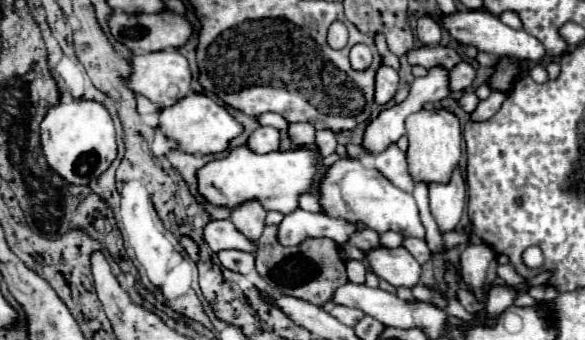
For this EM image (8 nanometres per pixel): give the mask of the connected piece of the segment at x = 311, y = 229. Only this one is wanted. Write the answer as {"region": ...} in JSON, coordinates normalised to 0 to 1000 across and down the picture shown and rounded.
{"region":[[[506,618],[485,635],[485,647],[479,653],[475,706],[485,724],[506,724],[523,700],[557,694],[557,700],[568,700],[574,718],[591,718],[595,694],[602,694],[602,682],[612,682],[619,671],[622,665],[602,659],[598,647],[574,647],[550,629]]]}

